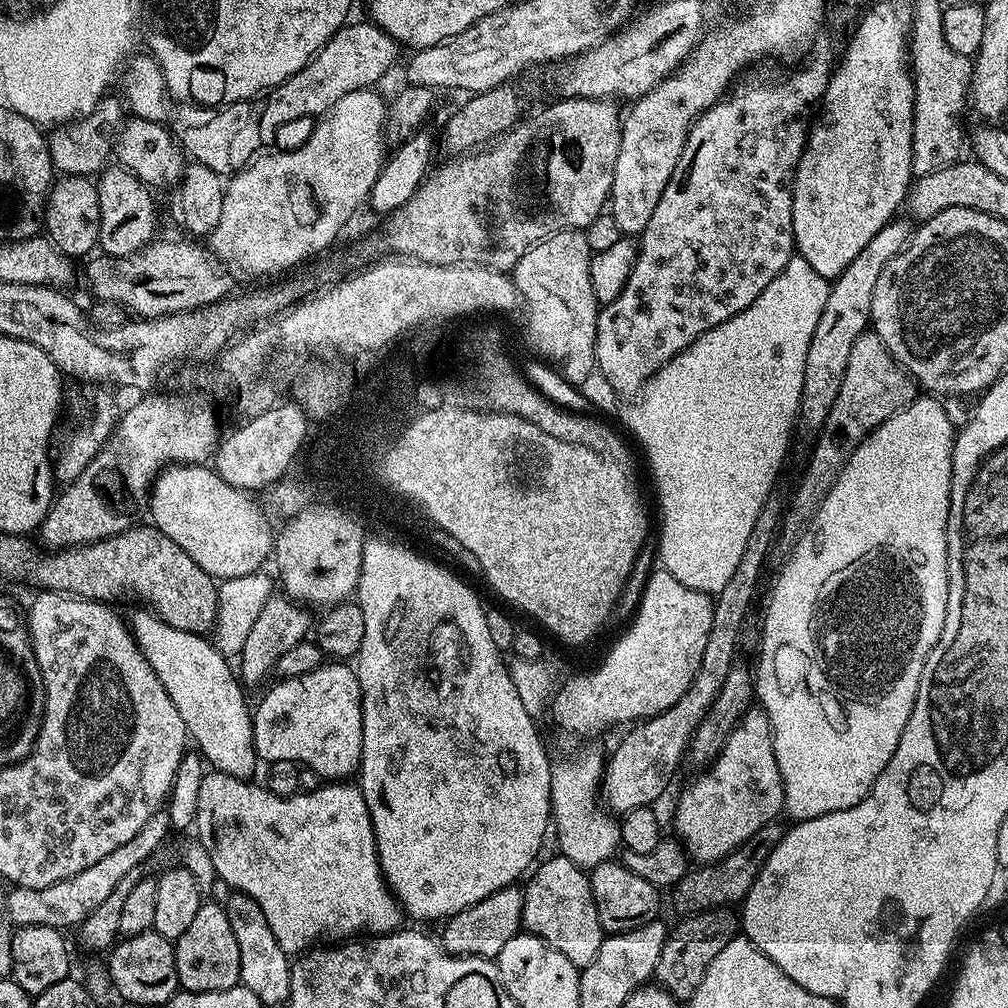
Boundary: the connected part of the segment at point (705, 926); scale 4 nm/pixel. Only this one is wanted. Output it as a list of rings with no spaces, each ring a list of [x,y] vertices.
[[[731,907],[711,908],[705,912],[693,912],[685,915],[684,920],[677,928],[673,927],[668,934],[668,941],[662,946],[662,954],[658,958],[656,975],[654,977],[657,985],[663,986],[678,1001],[687,1002],[694,990],[698,990],[698,982],[706,978],[706,970],[710,970],[710,962],[718,958],[718,953],[724,949],[726,942],[730,942],[738,934],[738,916]]]

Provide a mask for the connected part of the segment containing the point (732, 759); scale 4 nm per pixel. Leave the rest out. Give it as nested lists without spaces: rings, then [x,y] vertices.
[[[759,706],[749,707],[744,717],[738,721],[736,728],[726,738],[722,750],[715,760],[703,769],[701,776],[696,776],[680,792],[676,800],[676,813],[672,816],[672,824],[676,827],[675,835],[685,852],[697,865],[719,864],[738,846],[742,846],[751,836],[756,836],[762,826],[773,823],[779,812],[785,811],[784,783],[778,770],[778,758],[774,758],[774,742],[772,727],[764,709]]]

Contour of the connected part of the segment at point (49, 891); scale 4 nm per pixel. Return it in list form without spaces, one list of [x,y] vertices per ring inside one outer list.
[[[161,810],[152,815],[126,842],[126,846],[118,846],[118,850],[113,850],[102,858],[102,862],[94,862],[94,866],[86,866],[86,870],[81,870],[79,874],[74,874],[74,878],[62,878],[62,882],[54,882],[54,886],[42,886],[41,888],[18,888],[13,887],[7,893],[8,897],[8,919],[13,925],[25,928],[26,926],[50,926],[61,930],[75,929],[98,906],[107,896],[118,887],[118,882],[130,874],[130,870],[144,866],[144,863],[159,850],[168,832],[173,831],[172,823],[167,811]]]

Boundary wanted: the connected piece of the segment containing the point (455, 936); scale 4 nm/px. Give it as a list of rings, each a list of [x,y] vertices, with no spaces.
[[[519,887],[503,888],[443,921],[442,943],[449,956],[481,956],[491,960],[514,938],[522,928],[524,893]]]

